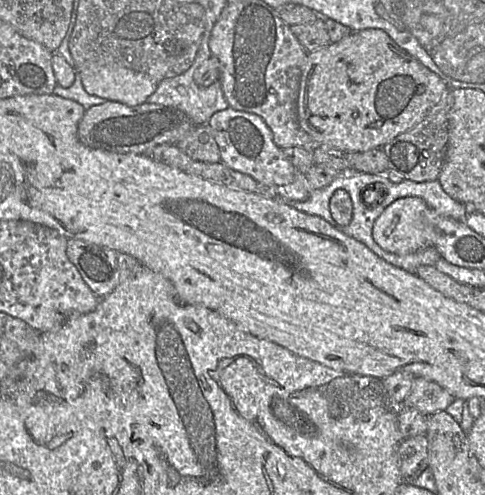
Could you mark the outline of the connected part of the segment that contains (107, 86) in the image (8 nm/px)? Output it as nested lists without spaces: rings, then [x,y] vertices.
[[[78,67],[77,71],[88,94],[130,107],[146,103],[158,86],[148,75],[126,68]]]

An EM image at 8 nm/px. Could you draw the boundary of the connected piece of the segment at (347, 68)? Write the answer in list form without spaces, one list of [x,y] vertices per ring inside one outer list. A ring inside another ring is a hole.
[[[366,29],[362,31],[354,31],[335,43],[330,43],[325,47],[307,54],[296,101],[297,121],[301,129],[308,134],[314,146],[325,147],[341,154],[349,152],[365,152],[374,148],[382,148],[396,136],[421,122],[429,110],[449,91],[449,86],[437,74],[400,48],[383,30]]]

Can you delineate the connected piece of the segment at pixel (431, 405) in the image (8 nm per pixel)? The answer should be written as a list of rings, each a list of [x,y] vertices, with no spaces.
[[[415,377],[412,389],[403,405],[415,408],[429,417],[436,412],[446,411],[454,399],[452,394],[436,382],[424,377]]]

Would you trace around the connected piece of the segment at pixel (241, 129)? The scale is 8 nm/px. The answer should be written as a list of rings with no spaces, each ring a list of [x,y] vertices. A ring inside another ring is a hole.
[[[227,108],[211,116],[208,125],[213,130],[221,163],[232,170],[246,174],[266,187],[274,197],[283,201],[305,201],[313,189],[305,175],[283,154],[273,141],[273,135],[264,120],[251,113]]]

